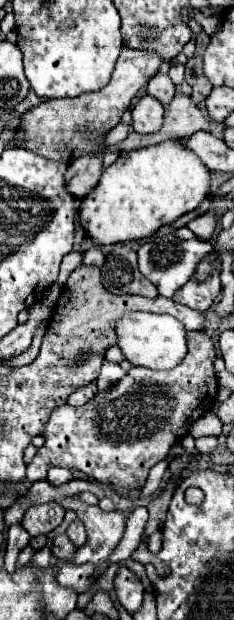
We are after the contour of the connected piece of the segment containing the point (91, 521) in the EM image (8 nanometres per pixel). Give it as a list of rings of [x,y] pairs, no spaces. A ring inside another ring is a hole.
[[[76,497],[72,499],[70,509],[74,509],[77,517],[86,525],[88,543],[78,547],[68,563],[94,563],[98,567],[96,575],[102,575],[108,569],[108,557],[114,553],[124,537],[126,515],[118,509],[114,509],[112,513],[104,513],[98,505],[86,505]]]

